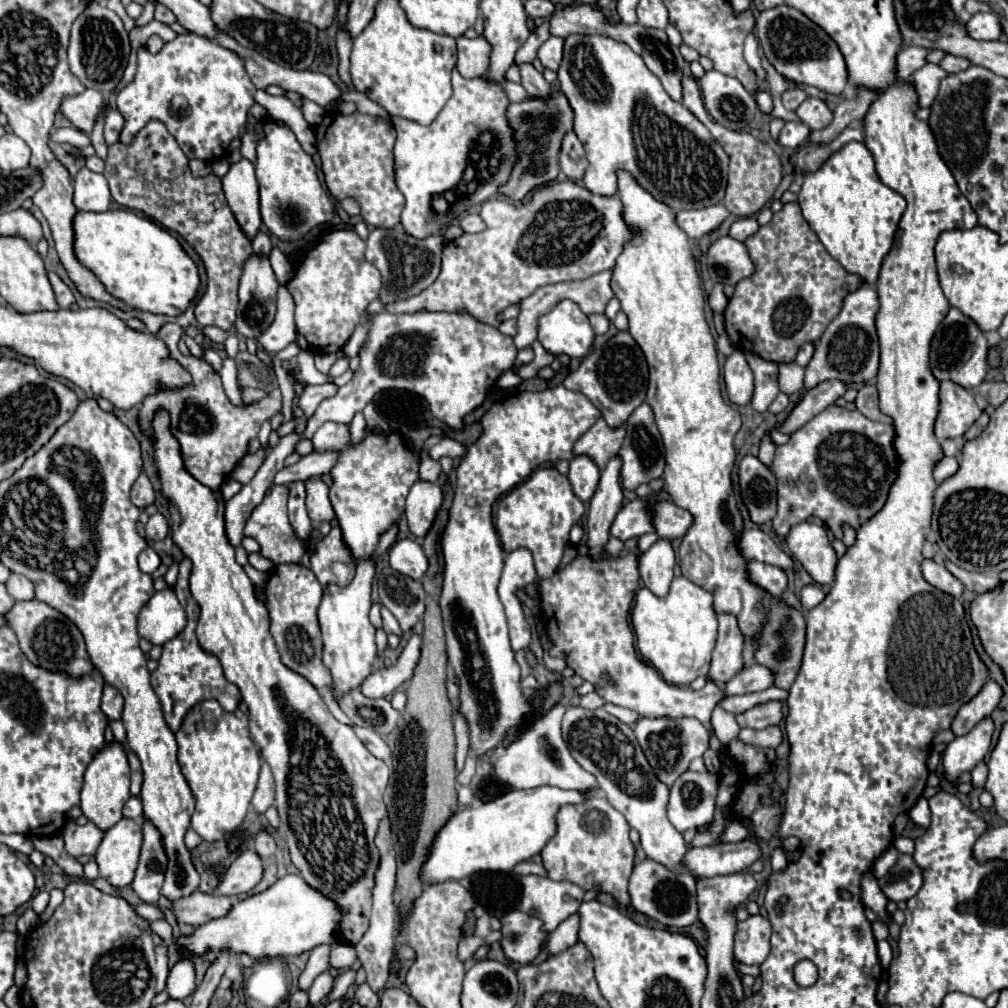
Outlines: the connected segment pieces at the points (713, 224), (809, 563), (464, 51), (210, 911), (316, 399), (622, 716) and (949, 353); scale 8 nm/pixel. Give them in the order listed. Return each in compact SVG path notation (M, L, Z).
M715 204L713 208L681 210L681 212L677 212L677 224L693 240L693 238L701 238L703 234L707 234L713 228L717 228L727 216L729 216L727 208L723 204Z
M811 522L793 526L787 536L787 548L817 584L833 584L837 556L821 526Z
M461 36L457 38L457 50L459 50L459 60L457 68L463 78L477 78L485 76L489 70L489 42L483 36L477 36L473 40Z
M193 892L187 898L179 898L173 902L173 912L177 916L179 924L205 924L209 920L227 916L229 908L233 904L233 898L227 896L213 896L203 892Z
M323 384L323 386L307 386L305 392L299 396L299 408L303 410L303 414L309 418L317 406L321 404L321 400L333 396L337 392L335 384Z
M607 704L607 706L605 706L605 710L607 710L609 714L613 714L613 716L617 716L617 718L619 718L621 722L625 722L625 724L635 724L635 722L641 718L637 712L629 710L629 708L615 706L615 704Z
M951 308L949 314L943 318L939 330L933 336L931 342L931 370L937 380L951 380L967 390L977 388L989 370L987 366L987 352L989 344L981 328L965 314L961 314L957 308Z

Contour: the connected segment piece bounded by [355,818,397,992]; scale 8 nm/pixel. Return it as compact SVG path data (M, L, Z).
M385 818L385 820L381 820L379 832L375 836L375 844L377 844L377 848L381 852L381 860L379 860L379 866L377 866L377 872L375 872L371 924L369 924L369 930L365 932L365 936L355 944L355 950L357 950L357 956L361 960L361 966L367 972L367 984L375 992L379 992L379 990L385 988L387 976L391 972L393 942L395 942L395 914L397 914L397 908L393 904L393 888L395 888L395 872L397 872L397 866L395 866L395 856L393 856L393 848L391 848L391 842L389 842L389 834L391 834L391 824Z

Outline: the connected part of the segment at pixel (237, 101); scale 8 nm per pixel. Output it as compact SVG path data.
M191 32L179 34L175 40L165 42L165 46L157 54L151 54L147 48L139 48L137 60L139 66L135 80L117 94L117 110L125 118L121 142L131 144L137 130L141 130L149 120L161 120L167 124L167 130L175 136L177 144L181 146L189 160L197 158L213 162L217 158L223 158L227 154L229 142L239 136L239 130L247 122L249 108L255 104L253 94L257 88L249 80L243 60L235 52L219 46L217 42L211 42L209 38Z

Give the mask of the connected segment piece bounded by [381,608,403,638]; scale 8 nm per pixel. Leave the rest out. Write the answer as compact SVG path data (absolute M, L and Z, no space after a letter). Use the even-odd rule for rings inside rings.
M381 608L381 616L383 616L383 630L387 632L387 634L395 634L395 636L403 636L403 632L401 632L401 626L397 624L397 620L395 620L395 616L387 610L387 608Z

